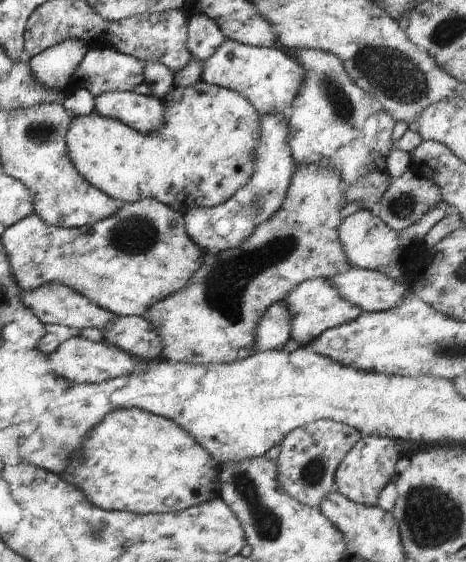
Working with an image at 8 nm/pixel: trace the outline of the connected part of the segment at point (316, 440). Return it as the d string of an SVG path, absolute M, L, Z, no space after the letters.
M332 420L314 421L290 431L280 443L280 455L274 460L282 491L300 503L318 507L320 501L335 489L338 466L362 436L357 429Z

